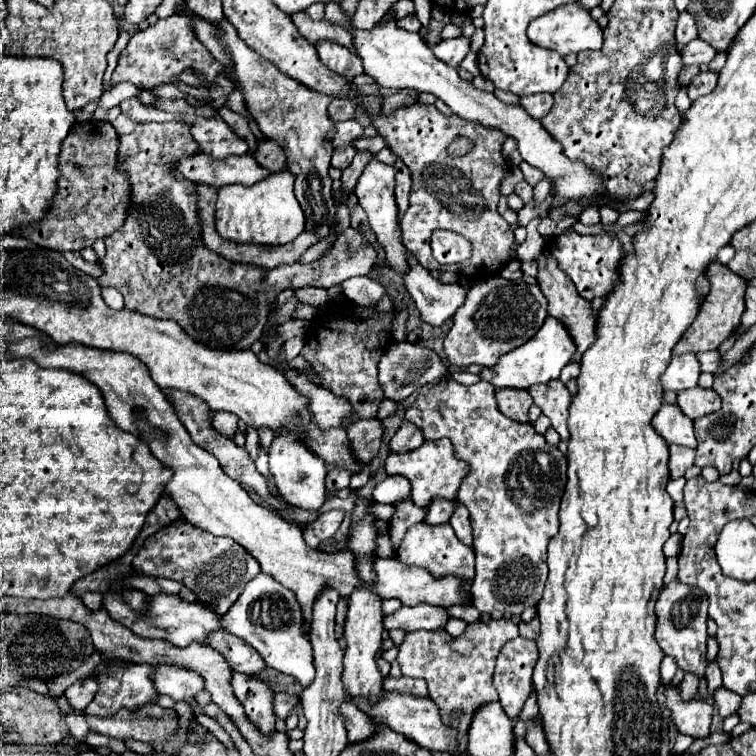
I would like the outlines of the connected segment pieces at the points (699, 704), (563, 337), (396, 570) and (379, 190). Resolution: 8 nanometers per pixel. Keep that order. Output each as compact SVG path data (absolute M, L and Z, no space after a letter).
M677 688L667 690L665 698L667 698L665 706L671 710L673 724L681 734L687 734L691 738L707 738L711 734L711 714L713 714L711 704L699 698L683 702Z
M547 316L541 330L523 346L515 348L513 352L499 358L499 362L493 368L483 368L481 378L495 384L497 388L529 388L531 384L547 384L549 380L559 378L559 372L565 364L569 364L575 356L575 342L569 334L569 330L563 326L563 322L555 320L553 316Z
M377 558L375 560L375 572L377 572L377 592L381 598L397 598L401 600L405 606L415 606L415 604L433 604L433 606L453 606L453 604L463 604L465 598L463 594L459 594L461 590L461 582L457 578L433 578L427 570L421 568L409 568L403 566L399 560L395 558Z
M371 160L357 186L355 186L355 194L359 198L359 204L363 206L363 210L369 216L369 226L373 228L375 236L377 236L377 244L385 250L385 264L389 270L393 270L395 274L399 274L401 278L407 276L407 246L403 246L403 238L401 238L401 226L399 226L399 206L395 204L395 170L393 166L387 166L379 160Z

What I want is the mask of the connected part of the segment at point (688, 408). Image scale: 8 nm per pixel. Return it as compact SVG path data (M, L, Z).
M689 388L689 390L681 390L677 394L677 406L681 408L681 412L685 416L689 416L691 420L699 418L699 416L707 416L719 410L721 406L721 398L719 394L715 394L713 388Z

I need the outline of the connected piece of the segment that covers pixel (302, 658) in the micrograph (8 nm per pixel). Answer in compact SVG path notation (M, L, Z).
M263 572L257 574L251 582L247 582L235 606L223 616L223 626L227 632L251 644L269 668L275 668L283 674L291 674L299 680L303 688L307 688L315 680L315 666L313 648L307 634L303 632L303 624L303 608L299 606L295 594L291 594L291 590L271 578L271 574Z

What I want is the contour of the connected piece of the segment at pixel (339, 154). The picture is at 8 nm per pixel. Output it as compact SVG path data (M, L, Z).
M341 146L333 150L333 158L331 158L331 166L333 168L347 168L351 164L351 158L355 156L355 148L353 146Z

